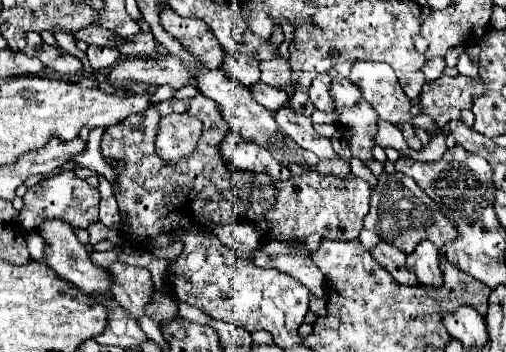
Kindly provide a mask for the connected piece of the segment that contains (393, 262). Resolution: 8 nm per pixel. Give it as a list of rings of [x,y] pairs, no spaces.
[[[381,240],[379,244],[375,244],[375,246],[371,248],[371,256],[373,256],[373,260],[377,260],[397,282],[415,286],[413,274],[409,274],[409,270],[405,270],[405,258],[407,258],[407,256],[405,256],[401,250],[397,250],[393,244]]]

